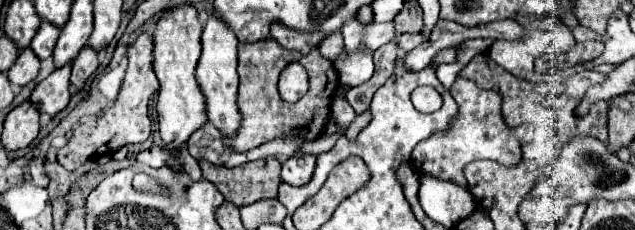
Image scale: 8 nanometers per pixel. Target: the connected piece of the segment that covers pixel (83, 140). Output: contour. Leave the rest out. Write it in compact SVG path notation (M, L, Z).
M141 33L135 43L131 43L127 47L127 73L119 91L119 97L115 99L113 107L105 109L99 117L95 127L89 127L85 123L79 123L73 131L71 137L67 137L67 145L61 147L57 151L57 159L63 167L67 169L77 169L83 161L91 159L91 157L99 157L105 153L113 153L119 147L125 145L135 145L135 143L143 143L147 141L147 137L151 135L151 121L149 121L149 99L153 93L159 91L159 83L157 77L153 73L151 67L151 53L153 53L153 37L147 33Z

